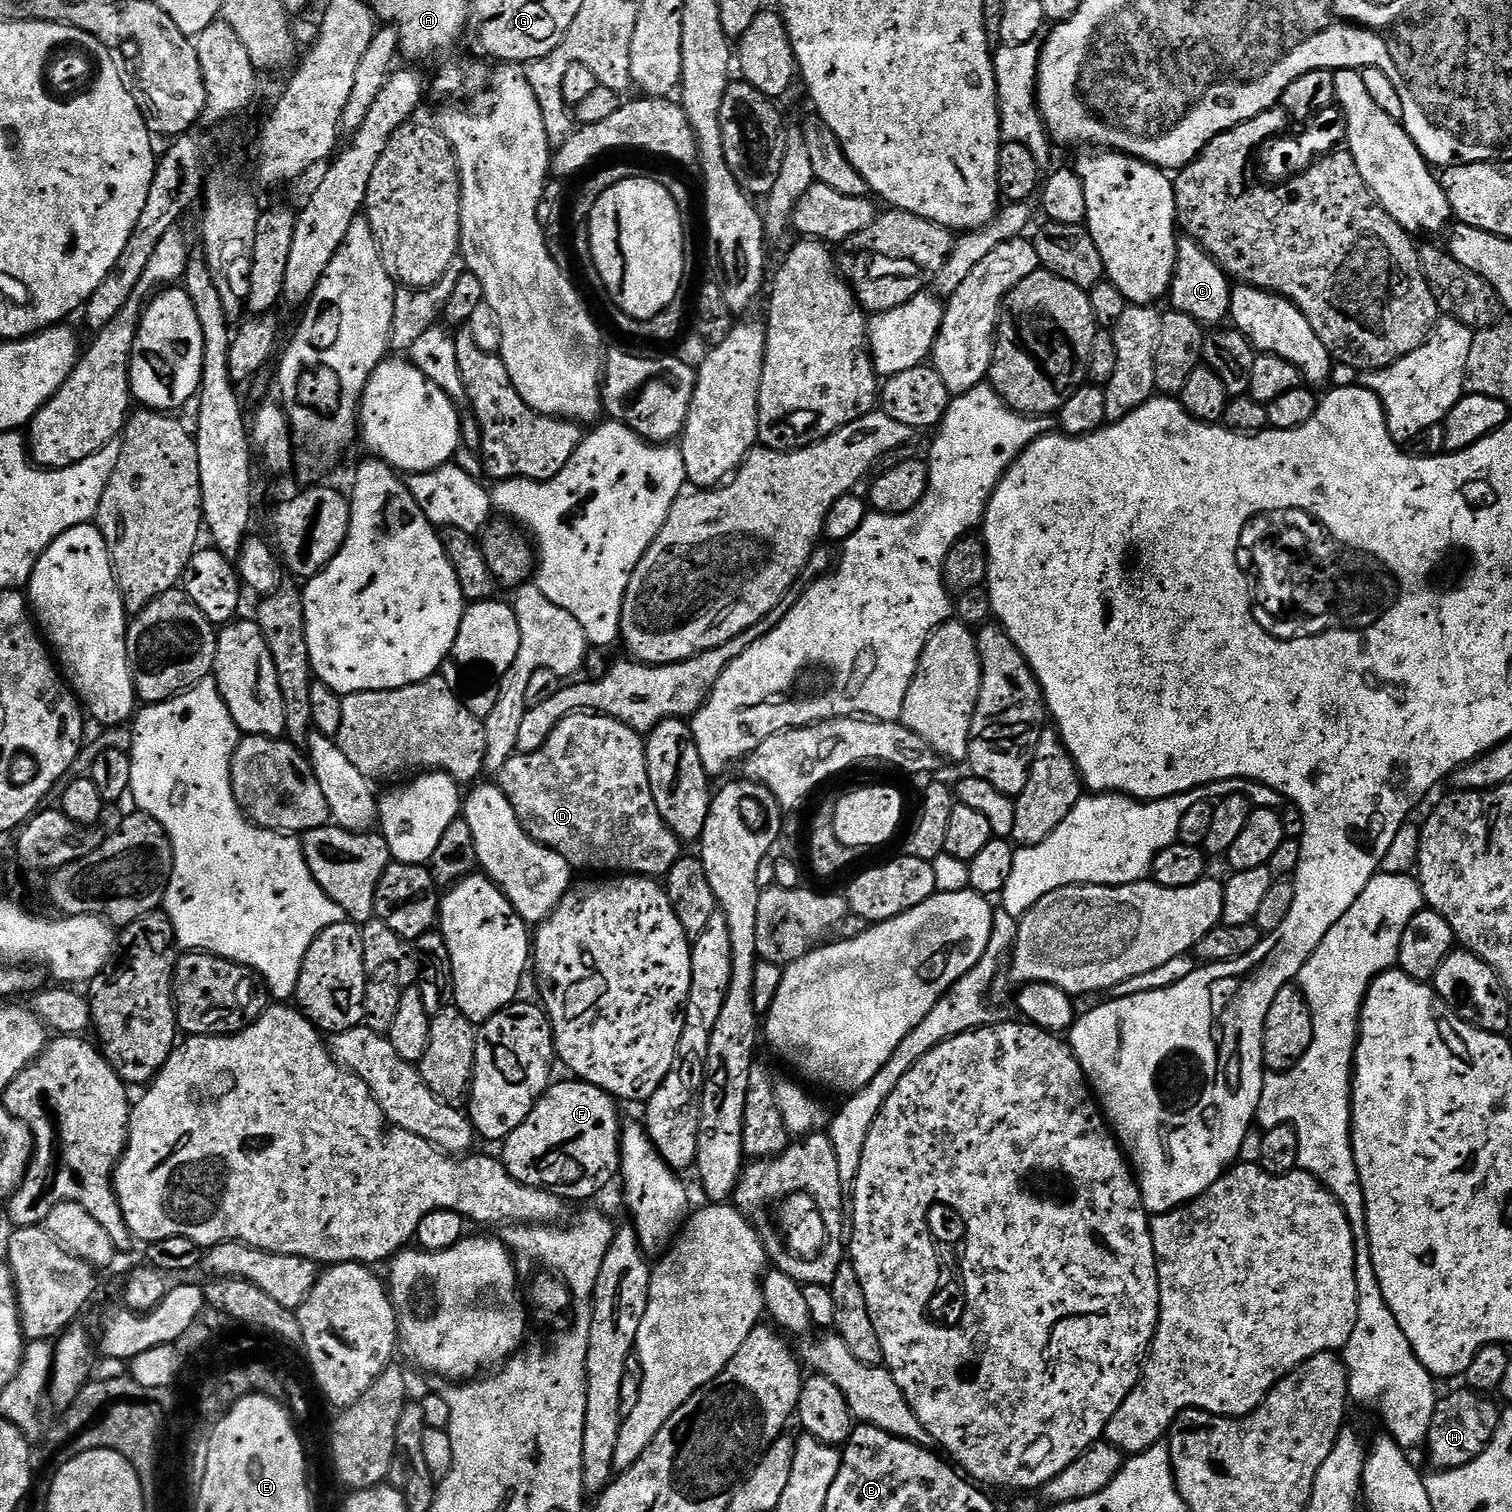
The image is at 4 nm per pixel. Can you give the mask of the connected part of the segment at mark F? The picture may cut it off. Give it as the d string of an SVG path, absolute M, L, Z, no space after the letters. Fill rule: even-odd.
M567 1079L561 1084L549 1084L540 1095L540 1101L530 1110L526 1122L522 1122L518 1130L514 1130L502 1141L502 1163L516 1181L531 1188L553 1192L564 1202L588 1200L591 1196L598 1195L612 1179L617 1179L622 1131L622 1119L620 1120L620 1112L616 1109L618 1104L609 1092L603 1092L598 1086L587 1084L585 1080Z

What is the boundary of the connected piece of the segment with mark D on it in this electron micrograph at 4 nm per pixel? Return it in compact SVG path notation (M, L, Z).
M572 710L564 715L568 716L562 717L553 726L552 733L545 738L541 748L536 748L533 752L517 751L499 770L498 786L506 794L510 806L514 806L514 812L518 814L520 824L528 831L532 840L536 840L542 846L562 854L562 858L566 858L566 862L573 870L585 868L588 872L608 872L604 874L627 874L649 878L667 877L668 871L680 861L682 841L680 837L670 831L666 822L658 814L658 806L654 802L654 794L650 790L650 774L646 770L645 737L641 733L635 732L629 724L623 724L621 720L615 720L614 717L599 712Z

